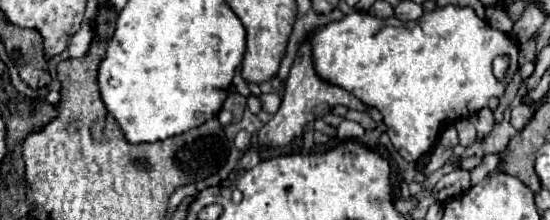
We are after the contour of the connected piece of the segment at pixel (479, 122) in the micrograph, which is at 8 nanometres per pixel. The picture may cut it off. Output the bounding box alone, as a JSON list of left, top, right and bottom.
[475,108,495,138]

